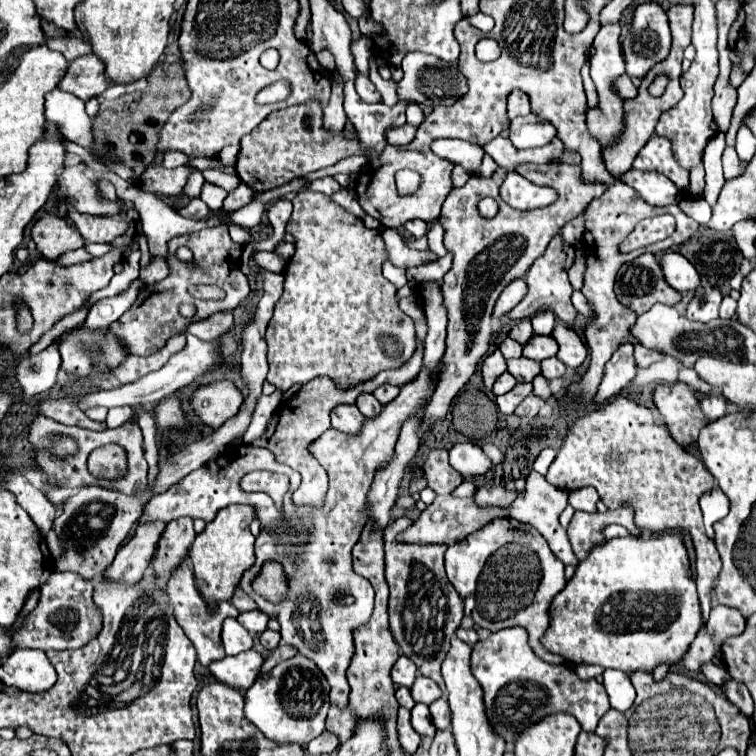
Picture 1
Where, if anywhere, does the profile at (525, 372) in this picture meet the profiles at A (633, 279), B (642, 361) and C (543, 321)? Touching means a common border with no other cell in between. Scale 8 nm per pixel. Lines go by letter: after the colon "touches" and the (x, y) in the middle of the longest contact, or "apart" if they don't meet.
A: apart
B: apart
C: apart

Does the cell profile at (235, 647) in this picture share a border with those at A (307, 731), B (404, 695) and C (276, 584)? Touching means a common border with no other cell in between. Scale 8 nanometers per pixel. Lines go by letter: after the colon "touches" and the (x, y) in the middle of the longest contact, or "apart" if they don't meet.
A: apart
B: apart
C: apart

